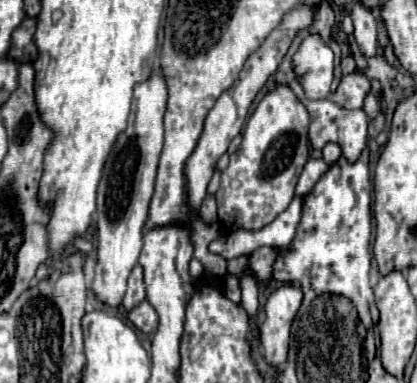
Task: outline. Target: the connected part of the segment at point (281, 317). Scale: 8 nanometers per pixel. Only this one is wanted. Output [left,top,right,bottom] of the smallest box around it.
[260,285,302,367]

